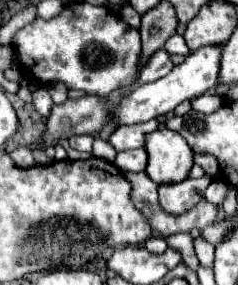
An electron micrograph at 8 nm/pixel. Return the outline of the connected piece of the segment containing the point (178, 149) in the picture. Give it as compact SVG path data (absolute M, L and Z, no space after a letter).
M161 127L147 135L145 149L149 155L145 171L157 185L179 183L189 177L193 151L179 133Z

